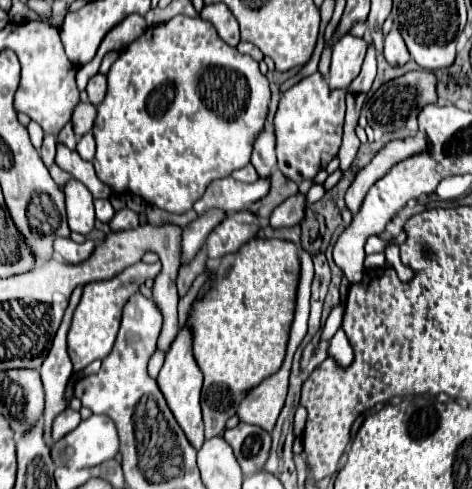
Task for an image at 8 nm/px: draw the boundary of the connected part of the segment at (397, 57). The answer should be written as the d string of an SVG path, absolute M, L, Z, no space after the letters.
M392 27L390 33L384 37L384 57L390 65L404 65L410 59L404 39L400 37L400 31L396 27Z

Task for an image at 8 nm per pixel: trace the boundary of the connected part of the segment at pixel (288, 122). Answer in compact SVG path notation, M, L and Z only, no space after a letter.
M318 71L314 75L304 77L282 95L274 117L278 169L294 183L302 183L304 179L316 177L316 173L324 169L338 153L342 143L342 125L346 109L344 97L346 91L330 89L326 79Z

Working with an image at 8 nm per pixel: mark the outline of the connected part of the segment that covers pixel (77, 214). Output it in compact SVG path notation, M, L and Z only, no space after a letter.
M70 179L64 185L64 195L66 195L66 211L68 211L68 225L76 233L90 233L94 229L94 205L92 205L92 195L84 183L78 179Z

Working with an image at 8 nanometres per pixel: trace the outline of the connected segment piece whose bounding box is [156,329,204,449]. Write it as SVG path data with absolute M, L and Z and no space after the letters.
M180 329L176 341L172 343L170 351L166 353L166 361L158 373L156 379L174 419L186 433L190 445L194 449L200 449L204 443L204 423L202 423L202 413L200 413L200 389L202 389L202 373L192 357L192 335L188 335L188 329Z

